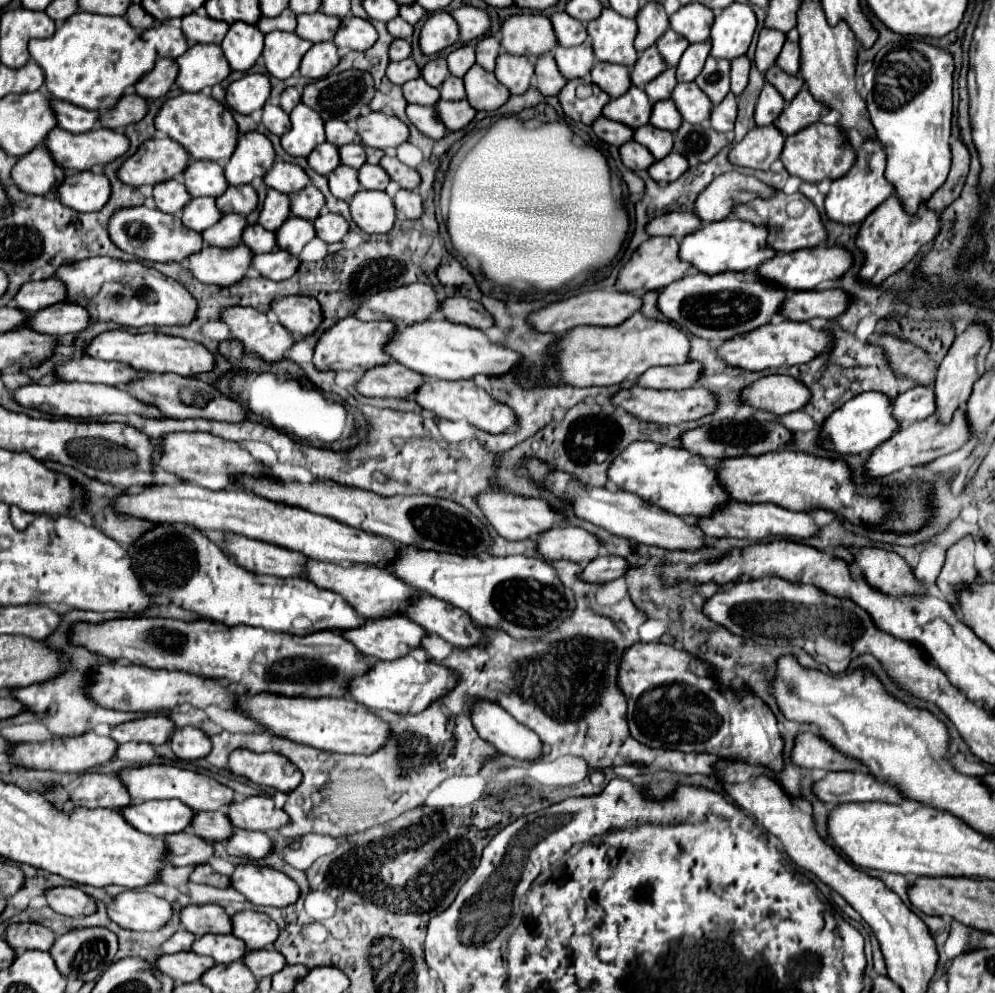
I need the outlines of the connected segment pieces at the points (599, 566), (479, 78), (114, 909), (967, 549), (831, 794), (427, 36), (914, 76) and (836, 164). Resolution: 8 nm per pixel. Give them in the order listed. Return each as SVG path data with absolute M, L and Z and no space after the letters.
M598 556L586 564L586 568L578 574L578 578L584 582L600 584L606 580L620 578L626 568L628 568L628 562L622 560L620 556Z
M474 64L462 80L466 86L466 100L476 110L496 110L510 96L510 92L498 84L496 76L478 64Z
M126 890L114 896L112 902L106 904L106 910L108 918L118 926L130 930L148 930L148 932L164 926L172 914L172 908L166 900L136 890Z
M968 534L968 536L962 536L954 546L948 548L946 562L936 580L936 586L948 598L948 602L954 608L958 608L956 596L954 596L956 588L976 582L976 576L978 572L974 568L974 538Z
M828 772L822 780L814 782L812 792L826 808L842 802L890 802L900 804L904 798L896 788L876 782L870 774L864 772Z
M434 12L424 22L418 42L424 54L436 54L458 42L458 24L448 12Z
M902 38L878 50L872 60L872 70L864 76L866 104L870 122L876 128L878 140L888 156L884 178L894 186L906 214L916 214L920 204L926 202L944 182L950 170L950 124L952 124L952 72L954 60L942 50L916 38Z
M818 122L792 136L786 136L786 144L780 154L780 160L790 176L798 176L802 182L808 182L808 184L818 184L824 178L830 178L830 180L842 178L852 168L852 164L856 160L856 152L846 142L846 138L838 126L826 126L826 124Z

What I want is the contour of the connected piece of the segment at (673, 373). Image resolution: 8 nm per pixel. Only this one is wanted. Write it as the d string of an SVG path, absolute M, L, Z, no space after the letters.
M694 362L680 364L680 366L650 368L650 372L644 372L640 378L636 378L636 384L642 388L654 388L654 390L684 390L684 388L692 388L700 372L702 372L702 366Z

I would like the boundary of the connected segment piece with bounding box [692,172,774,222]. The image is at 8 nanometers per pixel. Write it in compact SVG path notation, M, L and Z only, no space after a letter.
M726 172L718 178L714 178L694 200L694 214L702 222L714 222L722 220L730 214L730 204L734 200L738 202L750 202L756 194L760 196L770 196L774 192L770 186L764 182L740 174L740 172Z

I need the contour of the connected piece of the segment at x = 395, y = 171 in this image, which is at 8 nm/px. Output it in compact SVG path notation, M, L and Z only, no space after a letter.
M386 154L386 156L380 160L380 166L388 172L388 176L390 176L400 188L406 188L406 190L418 188L418 184L420 184L418 172L416 172L414 168L408 168L406 164L402 164L396 156Z

